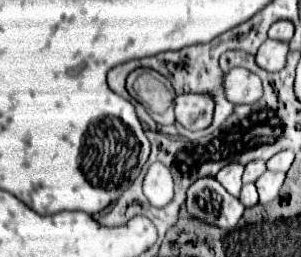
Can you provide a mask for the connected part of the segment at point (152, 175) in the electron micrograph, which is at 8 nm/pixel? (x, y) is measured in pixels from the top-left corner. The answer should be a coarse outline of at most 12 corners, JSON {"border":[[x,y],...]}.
{"border":[[152,163],[144,177],[144,195],[154,207],[174,197],[172,173]]}

